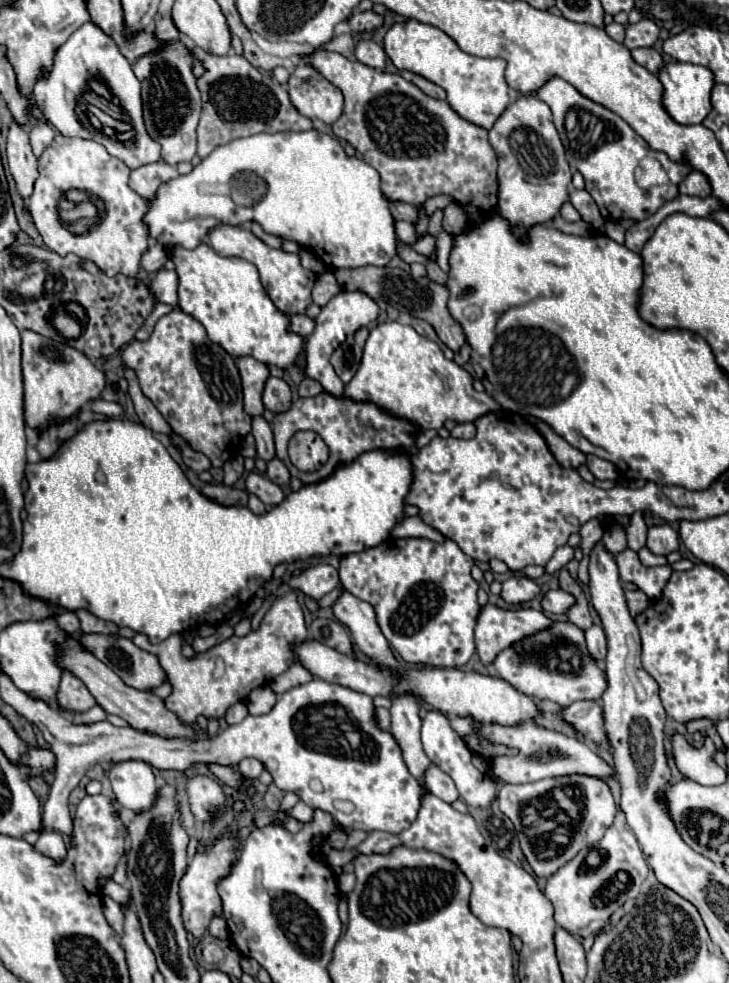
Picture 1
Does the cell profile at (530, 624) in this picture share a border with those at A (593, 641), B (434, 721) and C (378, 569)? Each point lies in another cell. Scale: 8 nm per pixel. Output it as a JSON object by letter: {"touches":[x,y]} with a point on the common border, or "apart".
{"A":"apart","B":"apart","C":{"touches":[474,628]}}

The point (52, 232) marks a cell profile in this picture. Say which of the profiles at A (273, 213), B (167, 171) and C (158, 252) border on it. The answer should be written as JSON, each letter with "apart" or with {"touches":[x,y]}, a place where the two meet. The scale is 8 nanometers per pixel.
{"A":{"touches":[145,223]},"B":{"touches":[133,189]},"C":{"touches":[143,253]}}

